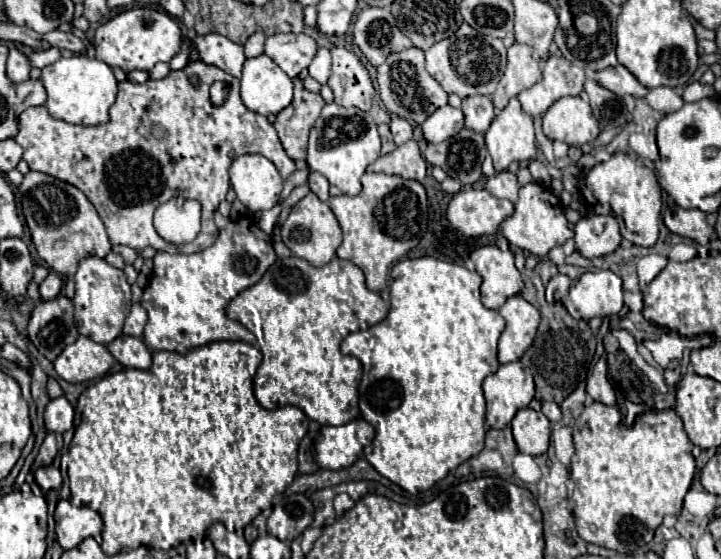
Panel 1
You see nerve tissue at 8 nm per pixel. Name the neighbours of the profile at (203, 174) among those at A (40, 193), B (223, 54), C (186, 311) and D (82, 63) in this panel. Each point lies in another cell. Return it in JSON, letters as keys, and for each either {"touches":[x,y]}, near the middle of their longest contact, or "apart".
{"A":{"touches":[84,194]},"B":{"touches":[219,69]},"C":{"touches":[217,236]},"D":{"touches":[83,124]}}

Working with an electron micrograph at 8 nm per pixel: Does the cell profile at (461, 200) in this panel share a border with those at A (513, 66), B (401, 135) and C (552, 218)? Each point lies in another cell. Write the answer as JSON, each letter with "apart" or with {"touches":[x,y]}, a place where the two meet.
{"A":"apart","B":"apart","C":{"touches":[506,217]}}

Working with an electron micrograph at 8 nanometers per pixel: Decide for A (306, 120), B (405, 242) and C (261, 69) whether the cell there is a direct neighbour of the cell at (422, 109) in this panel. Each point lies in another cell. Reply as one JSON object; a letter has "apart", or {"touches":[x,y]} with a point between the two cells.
{"A":"apart","B":"apart","C":"apart"}

